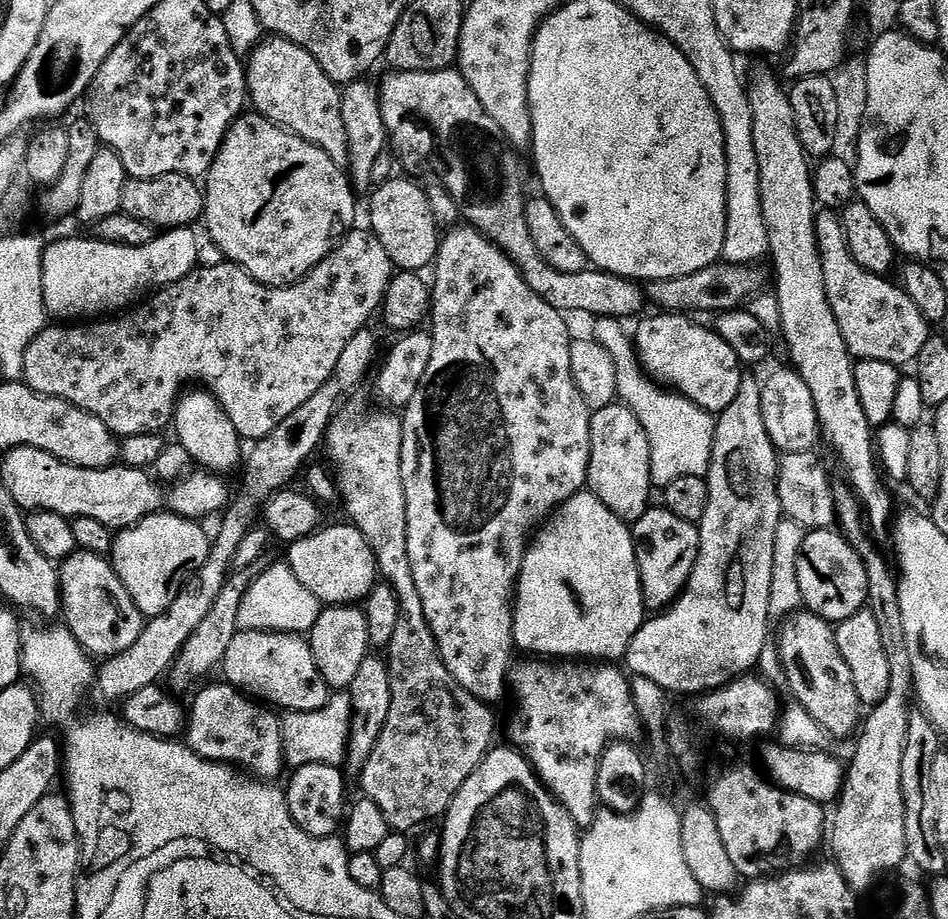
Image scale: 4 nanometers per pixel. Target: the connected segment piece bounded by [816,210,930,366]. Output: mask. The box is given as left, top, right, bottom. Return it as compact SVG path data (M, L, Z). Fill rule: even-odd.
M820 210L816 214L816 237L818 250L822 258L822 278L826 282L826 298L830 302L830 310L834 310L834 318L838 318L838 330L842 330L842 338L846 342L848 352L856 360L873 360L874 362L890 362L897 366L911 365L926 346L930 335L928 319L910 302L899 283L891 279L870 274L858 262L854 262L854 254L846 246L845 234L841 228L839 215L832 210Z

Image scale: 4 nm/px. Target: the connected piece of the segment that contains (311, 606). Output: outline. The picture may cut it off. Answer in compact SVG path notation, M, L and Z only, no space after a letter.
M280 562L263 569L260 577L246 592L238 612L238 626L241 631L305 635L311 633L321 611L322 605L317 596L298 581L286 562Z

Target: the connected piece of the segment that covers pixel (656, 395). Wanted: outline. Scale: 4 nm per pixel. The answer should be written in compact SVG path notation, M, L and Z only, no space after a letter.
M600 318L595 324L594 339L604 347L614 362L619 403L627 406L634 418L642 422L642 430L646 430L646 438L650 438L650 474L653 485L663 490L667 484L674 482L674 478L707 477L716 433L713 413L699 408L679 392L657 384L648 375L640 365L633 337L624 333L625 325L621 321Z

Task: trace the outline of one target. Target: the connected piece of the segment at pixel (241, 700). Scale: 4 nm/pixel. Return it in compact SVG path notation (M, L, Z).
M219 683L202 689L193 698L192 708L190 704L186 716L188 747L204 760L235 766L261 782L279 781L279 776L283 777L286 772L281 717L271 707L244 695L231 684Z

